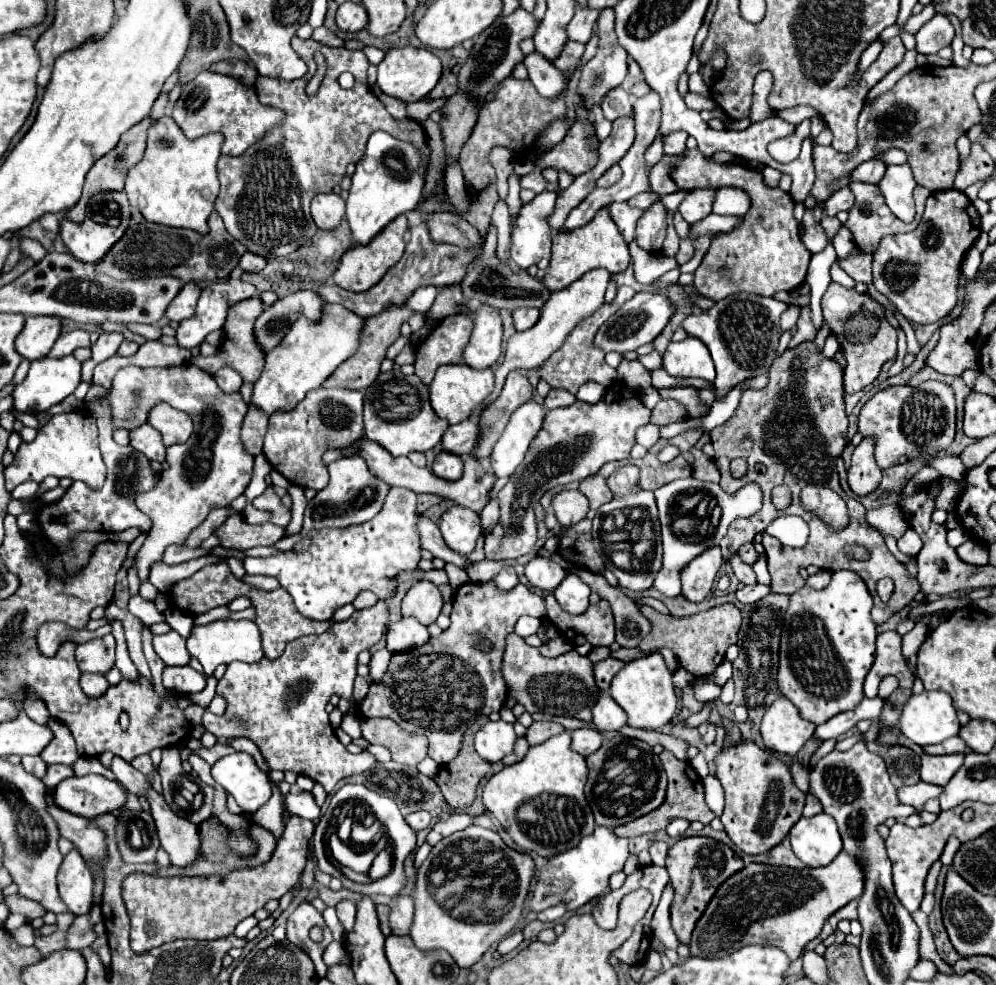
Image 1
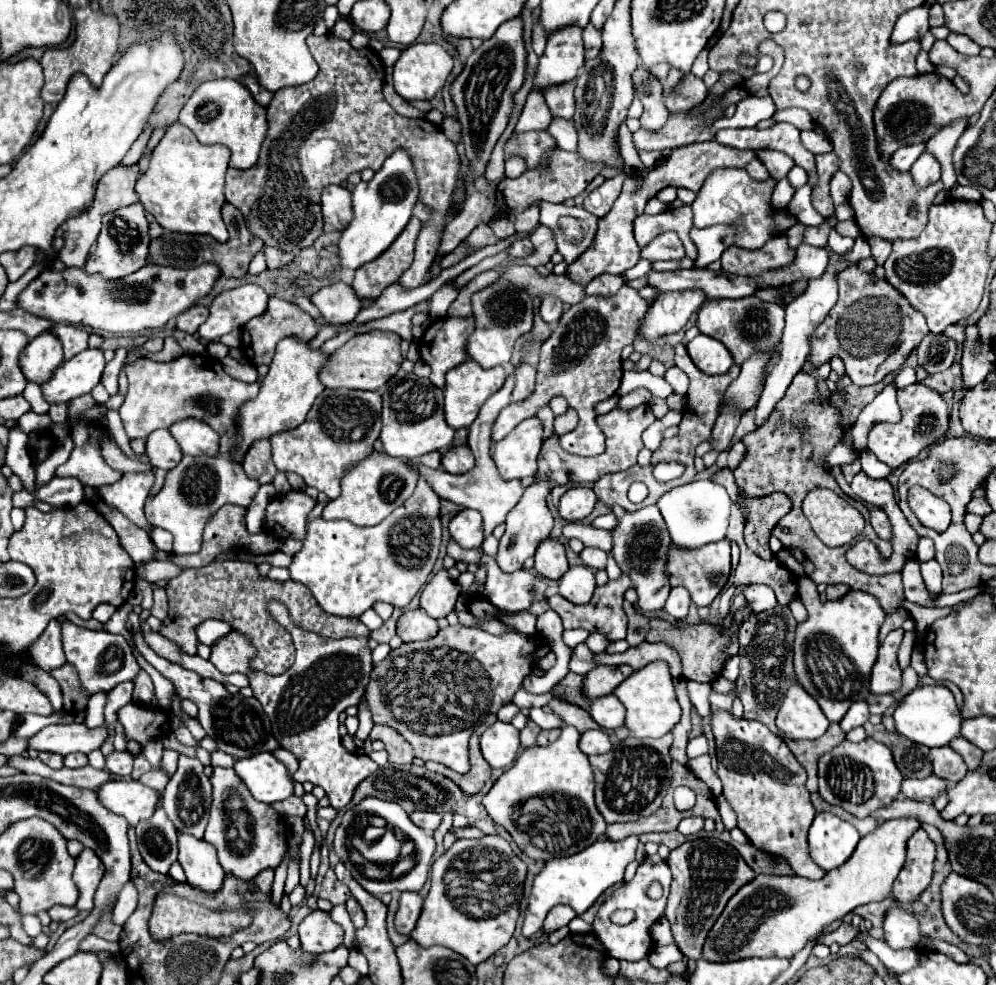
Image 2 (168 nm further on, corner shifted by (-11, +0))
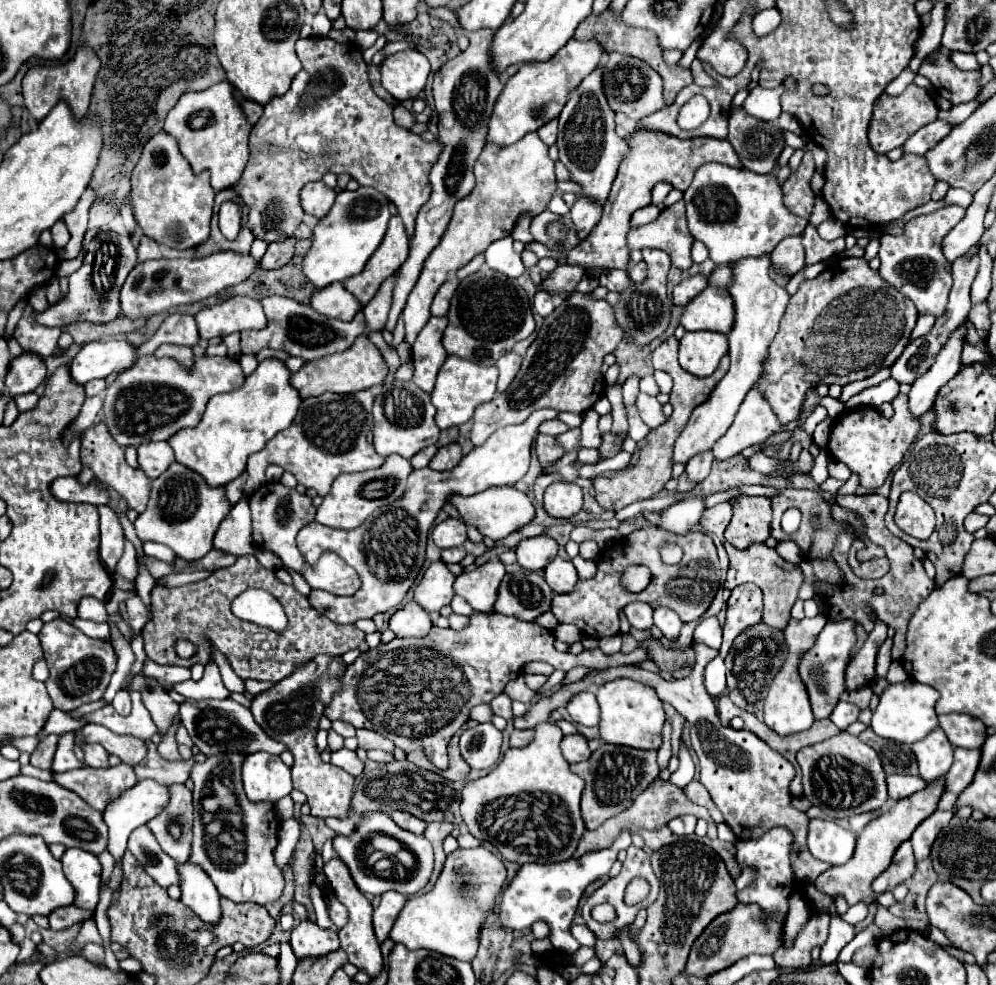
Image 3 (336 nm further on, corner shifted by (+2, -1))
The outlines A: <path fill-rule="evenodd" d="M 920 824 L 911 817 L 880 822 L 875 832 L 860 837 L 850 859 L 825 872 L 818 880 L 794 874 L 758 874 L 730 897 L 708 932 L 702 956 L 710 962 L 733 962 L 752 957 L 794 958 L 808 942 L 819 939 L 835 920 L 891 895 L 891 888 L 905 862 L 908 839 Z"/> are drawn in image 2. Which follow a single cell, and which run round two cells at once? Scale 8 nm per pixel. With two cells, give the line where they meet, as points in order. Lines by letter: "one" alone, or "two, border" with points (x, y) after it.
A: one

